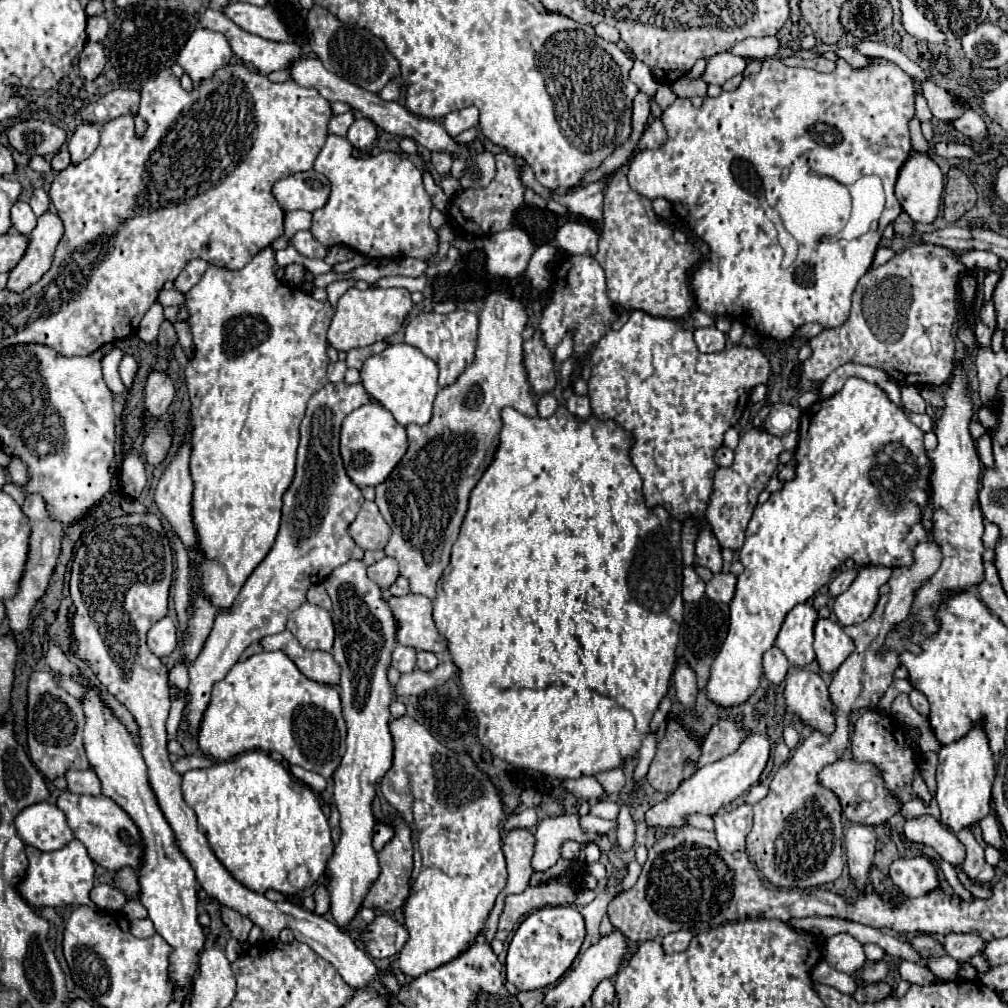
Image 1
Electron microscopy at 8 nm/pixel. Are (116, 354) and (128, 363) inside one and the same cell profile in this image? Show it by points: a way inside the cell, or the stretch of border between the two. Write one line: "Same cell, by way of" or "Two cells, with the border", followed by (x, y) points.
Two cells, with the border (126, 354), (124, 358), (122, 358), (118, 370), (120, 373), (122, 384), (124, 384), (124, 386), (127, 389)

